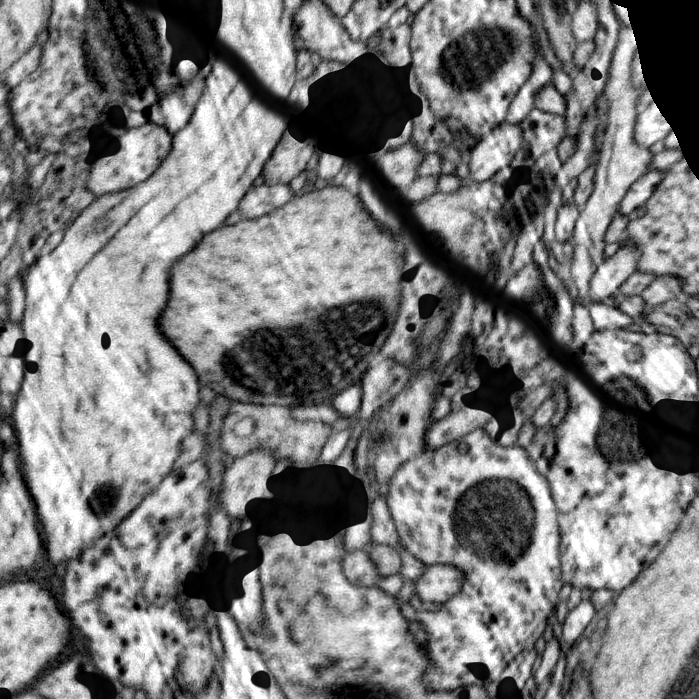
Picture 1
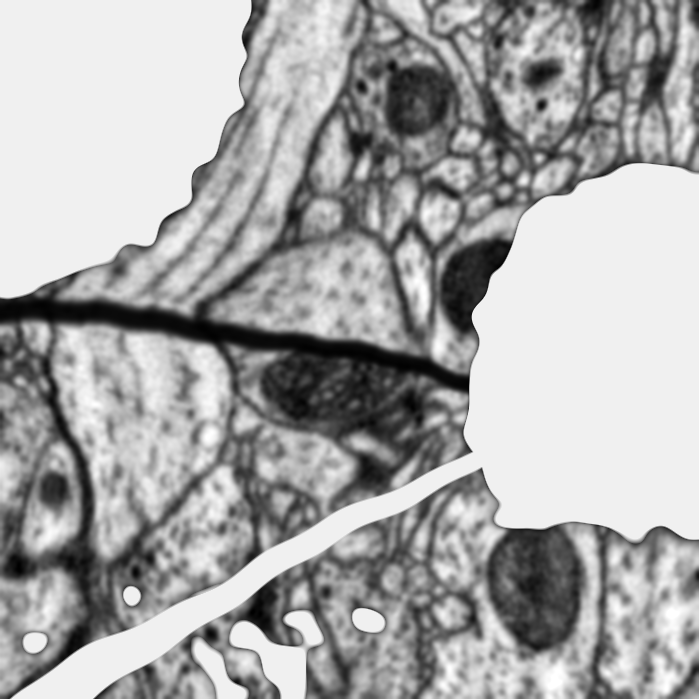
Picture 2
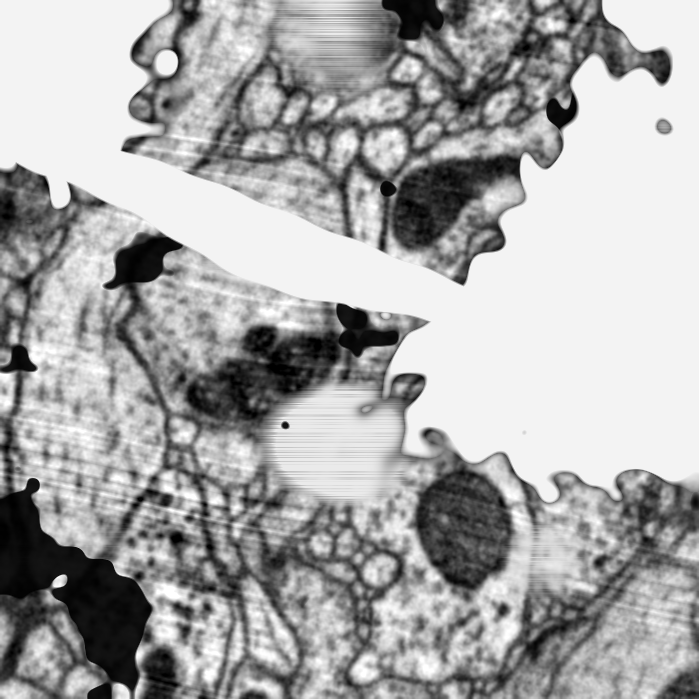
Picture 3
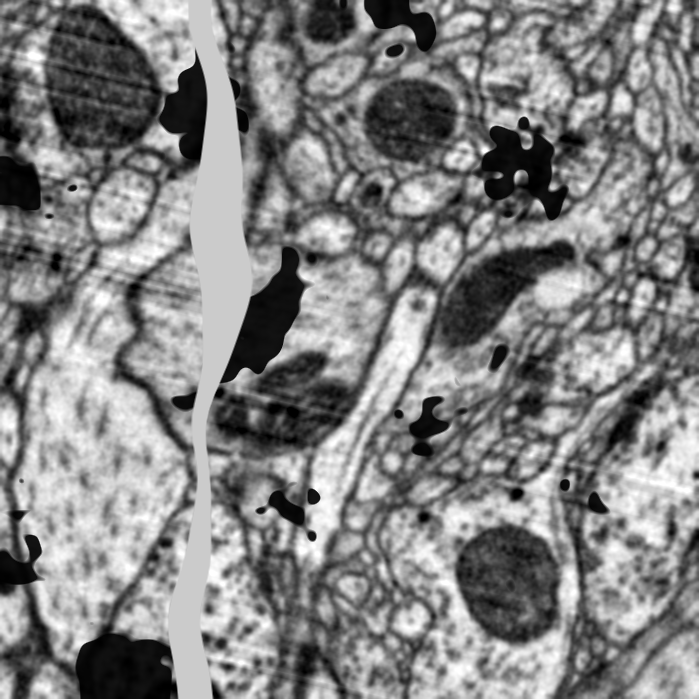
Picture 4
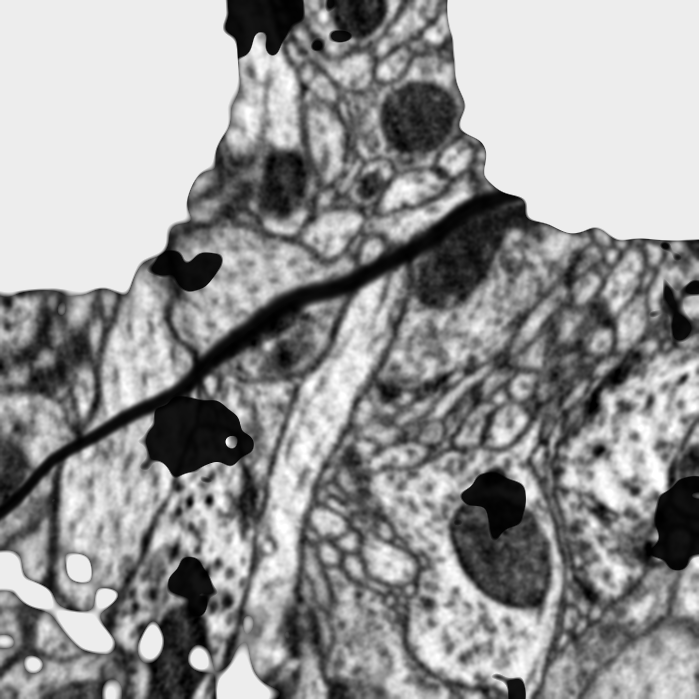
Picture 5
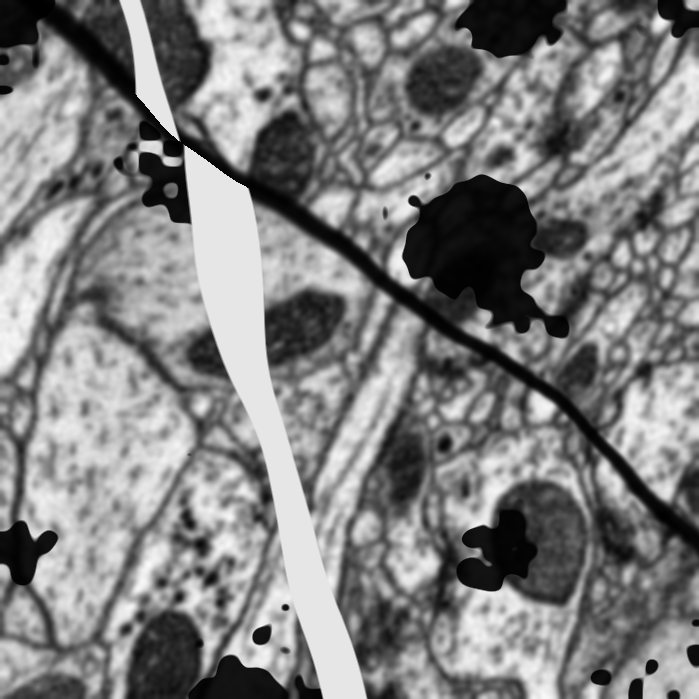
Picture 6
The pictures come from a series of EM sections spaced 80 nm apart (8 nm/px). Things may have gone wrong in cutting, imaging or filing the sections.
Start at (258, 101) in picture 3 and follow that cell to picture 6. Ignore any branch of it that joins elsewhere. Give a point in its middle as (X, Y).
(329, 89)

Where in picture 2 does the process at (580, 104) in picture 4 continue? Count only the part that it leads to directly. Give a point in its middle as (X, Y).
(607, 109)

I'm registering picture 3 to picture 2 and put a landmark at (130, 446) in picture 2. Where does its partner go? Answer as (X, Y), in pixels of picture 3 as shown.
(70, 480)

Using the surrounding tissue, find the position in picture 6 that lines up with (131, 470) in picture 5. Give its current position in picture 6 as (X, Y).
(102, 488)

